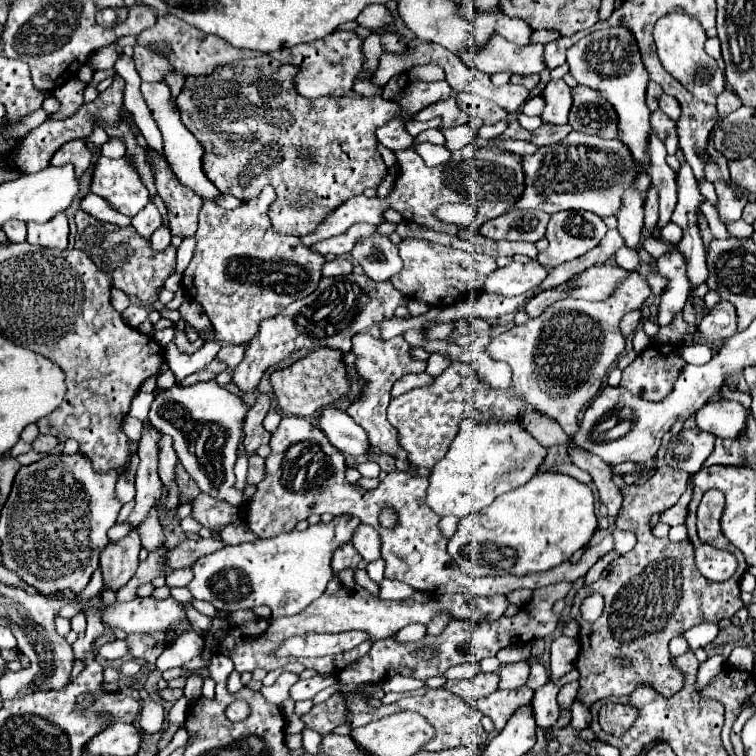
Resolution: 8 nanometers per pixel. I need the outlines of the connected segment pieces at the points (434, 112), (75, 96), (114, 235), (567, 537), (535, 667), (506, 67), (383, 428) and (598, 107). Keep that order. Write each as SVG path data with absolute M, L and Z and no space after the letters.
M450 96L448 100L440 100L436 104L430 104L426 108L422 108L416 114L416 120L430 120L430 118L442 118L442 128L444 126L458 126L458 124L466 124L468 116L458 108L456 104L456 96Z
M76 76L74 80L62 84L62 88L56 88L52 94L62 102L62 108L52 118L66 118L74 114L82 106L82 92L84 92L84 84Z
M78 210L76 216L76 248L84 250L106 274L112 276L112 286L124 290L128 296L136 296L144 306L152 306L158 300L164 280L174 272L176 266L176 248L168 246L158 252L152 250L148 238L142 238L134 226L116 226L110 222L100 222L94 216Z
M538 472L526 486L498 496L478 514L464 516L448 542L448 554L468 576L502 576L546 572L584 548L598 518L592 490L560 472Z
M530 660L530 668L532 668L532 676L528 678L526 686L536 690L536 688L540 688L542 684L548 682L548 670L544 668L544 664L540 660Z
M498 34L494 36L494 40L490 40L490 44L486 44L486 50L462 52L460 58L466 66L478 68L486 74L512 72L528 76L528 74L542 74L546 70L544 44L516 46Z
M356 334L352 338L352 348L356 348L354 352L358 354L358 360L356 360L356 374L358 378L362 380L362 394L358 396L356 402L352 402L348 406L348 414L368 432L368 444L372 448L378 448L380 452L384 454L390 454L398 460L408 460L408 454L406 450L400 446L400 438L398 438L398 430L388 422L386 418L386 408L388 408L388 402L390 402L390 390L392 390L392 384L404 376L404 374L418 374L418 372L424 372L426 370L426 362L422 360L416 360L412 358L410 354L410 346L406 344L406 340L402 340L402 336L396 336L388 342L384 340L378 340L378 338L370 338L370 336L364 336L364 334Z
M576 86L572 90L574 104L570 110L570 126L578 132L602 138L618 138L618 114L592 88Z

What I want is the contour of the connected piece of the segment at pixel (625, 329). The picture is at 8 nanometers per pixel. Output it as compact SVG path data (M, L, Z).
M635 310L634 312L626 314L622 318L619 327L624 337L629 336L630 334L633 334L636 331L641 316L642 315L640 310Z

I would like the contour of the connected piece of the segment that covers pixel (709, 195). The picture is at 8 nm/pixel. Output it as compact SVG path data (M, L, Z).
M697 180L698 187L702 195L713 205L717 204L717 194L714 190L714 185L706 180Z

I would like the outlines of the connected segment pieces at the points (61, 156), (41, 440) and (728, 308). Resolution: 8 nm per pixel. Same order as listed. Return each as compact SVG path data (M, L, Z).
M72 140L66 142L50 160L54 166L62 166L66 162L72 162L78 168L78 176L92 166L92 150L86 146L84 140Z
M40 434L36 440L34 440L34 450L36 452L44 452L44 454L50 454L50 452L54 452L56 450L56 446L60 444L60 440L56 438L56 436L44 436L44 434Z
M720 300L702 318L702 322L698 324L698 330L706 342L716 342L736 334L736 326L738 326L738 316L736 316L734 304L730 304L728 300Z

